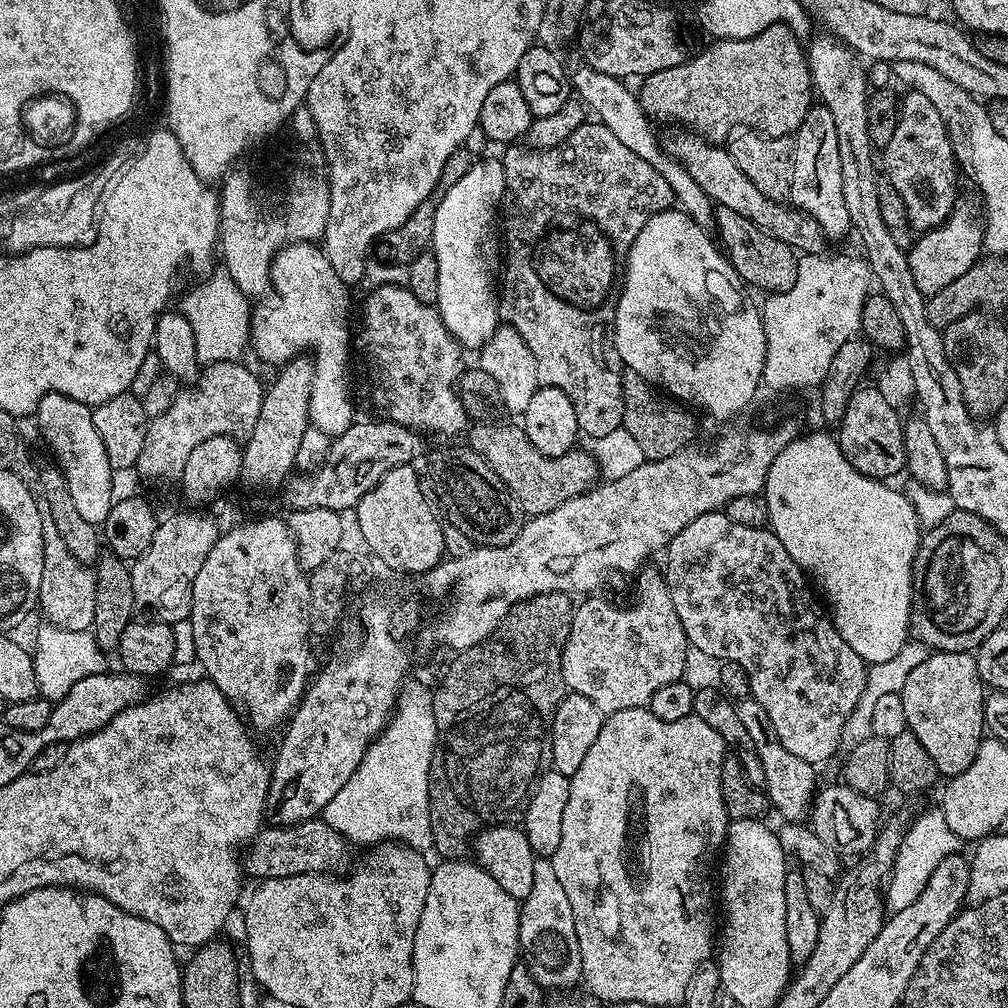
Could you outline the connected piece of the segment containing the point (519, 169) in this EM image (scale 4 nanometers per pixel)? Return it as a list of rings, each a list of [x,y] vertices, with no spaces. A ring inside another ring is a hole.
[[[598,120],[586,121],[564,142],[550,149],[531,150],[515,144],[503,152],[501,160],[507,186],[502,201],[499,319],[513,327],[534,354],[538,384],[562,390],[562,394],[574,402],[574,414],[578,414],[581,433],[588,438],[602,438],[623,425],[622,382],[626,369],[620,363],[616,345],[615,311],[596,311],[607,302],[608,295],[609,300],[613,295],[618,280],[616,264],[627,257],[642,226],[646,226],[654,214],[673,207],[670,184]]]

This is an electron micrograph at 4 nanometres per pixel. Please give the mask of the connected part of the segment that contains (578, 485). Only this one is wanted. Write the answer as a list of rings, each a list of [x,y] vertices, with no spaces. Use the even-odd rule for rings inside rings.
[[[476,422],[467,429],[467,447],[472,448],[502,478],[508,492],[519,502],[529,517],[546,514],[554,506],[562,506],[570,498],[582,495],[596,487],[602,469],[587,450],[573,450],[561,456],[547,456],[530,442],[523,427],[516,424],[492,424]]]

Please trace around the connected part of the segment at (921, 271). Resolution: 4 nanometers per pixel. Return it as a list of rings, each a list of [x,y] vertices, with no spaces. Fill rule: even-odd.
[[[962,198],[952,208],[944,224],[939,228],[929,228],[913,239],[911,248],[907,249],[910,274],[914,274],[918,290],[929,298],[970,270],[984,251],[984,220],[978,218],[975,206]]]

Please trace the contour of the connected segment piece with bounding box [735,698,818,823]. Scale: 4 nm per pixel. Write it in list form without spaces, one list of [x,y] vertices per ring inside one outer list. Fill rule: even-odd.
[[[740,698],[735,701],[738,719],[746,726],[746,734],[750,734],[750,742],[758,758],[762,762],[764,783],[768,794],[769,805],[780,811],[780,820],[790,823],[801,823],[809,819],[812,801],[818,791],[816,784],[817,769],[810,762],[802,762],[795,754],[790,754],[782,742],[778,742],[778,730],[774,730],[774,722],[770,722],[770,714],[762,710],[762,706],[751,698]]]

